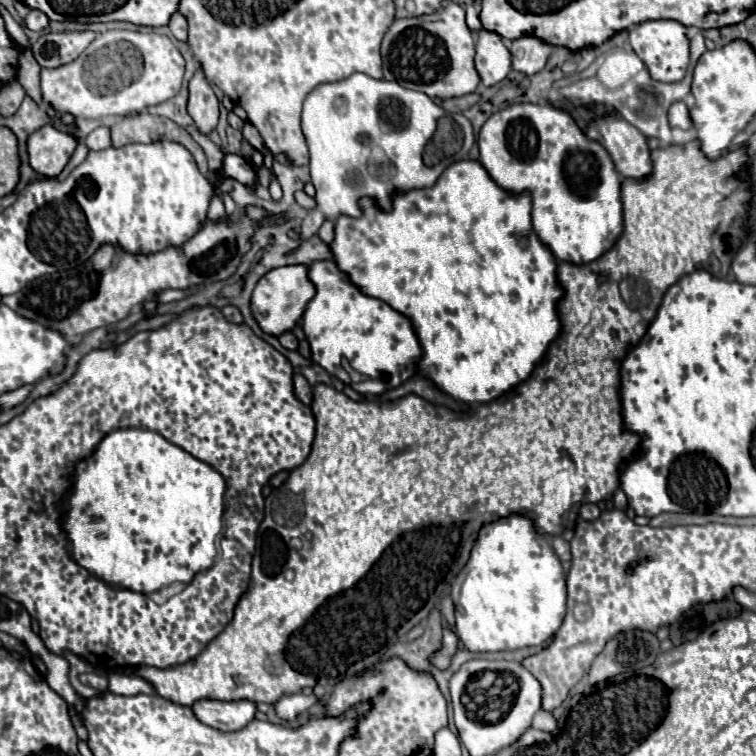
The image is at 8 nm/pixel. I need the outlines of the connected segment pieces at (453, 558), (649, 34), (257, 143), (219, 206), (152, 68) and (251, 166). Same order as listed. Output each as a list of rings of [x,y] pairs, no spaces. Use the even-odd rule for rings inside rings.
[[[691,140],[691,142],[681,144],[681,146],[667,146],[667,148],[651,150],[651,158],[653,158],[651,176],[647,176],[645,180],[627,178],[627,180],[621,182],[621,202],[623,202],[623,186],[625,186],[625,210],[623,210],[623,234],[621,234],[621,242],[619,242],[619,238],[617,238],[617,242],[613,244],[611,250],[607,250],[603,256],[599,256],[597,260],[593,260],[593,262],[589,262],[589,264],[559,262],[559,270],[557,270],[557,274],[559,274],[559,284],[561,284],[561,280],[563,280],[563,288],[565,288],[565,296],[563,296],[563,300],[559,302],[559,318],[561,318],[563,328],[561,328],[561,334],[559,334],[557,342],[551,344],[551,348],[549,348],[549,352],[547,352],[543,364],[537,366],[537,368],[533,370],[533,374],[531,374],[525,382],[517,384],[515,388],[511,388],[509,392],[505,392],[503,396],[499,396],[497,400],[493,400],[493,402],[489,402],[489,404],[481,404],[481,406],[471,408],[471,410],[469,410],[469,416],[465,416],[465,414],[461,414],[461,412],[453,412],[453,410],[449,410],[449,408],[445,408],[445,406],[441,406],[441,416],[439,416],[439,412],[437,412],[435,406],[431,406],[427,400],[423,400],[423,398],[419,398],[419,396],[415,396],[415,394],[403,396],[403,398],[399,398],[399,400],[395,400],[395,402],[389,402],[389,400],[359,400],[359,402],[355,402],[355,400],[347,398],[343,392],[337,392],[337,390],[331,388],[331,386],[317,384],[317,386],[313,388],[313,404],[311,404],[311,410],[313,410],[315,420],[317,420],[317,430],[315,430],[315,440],[313,440],[313,446],[311,446],[311,454],[307,456],[307,460],[305,460],[301,466],[297,466],[295,470],[289,472],[289,478],[283,482],[283,486],[281,486],[279,490],[273,490],[273,494],[265,498],[265,518],[263,518],[263,522],[261,522],[261,526],[259,526],[259,532],[257,532],[257,550],[255,550],[253,564],[251,564],[251,566],[253,566],[253,570],[251,570],[251,584],[249,584],[249,590],[239,598],[239,602],[237,602],[237,606],[235,606],[235,616],[233,616],[231,624],[227,624],[227,628],[225,628],[217,638],[213,638],[213,640],[207,644],[207,648],[205,648],[197,658],[193,658],[193,660],[189,660],[189,662],[185,662],[185,664],[179,664],[179,666],[165,668],[165,670],[163,670],[163,668],[141,666],[141,668],[137,670],[137,676],[149,680],[149,682],[155,686],[155,692],[157,692],[159,696],[163,696],[163,698],[167,698],[167,700],[171,700],[171,702],[175,702],[175,704],[183,704],[183,706],[191,706],[193,702],[197,702],[197,700],[201,700],[201,698],[213,698],[213,700],[251,700],[251,702],[275,704],[283,694],[301,692],[301,688],[305,688],[305,686],[311,686],[311,688],[313,688],[315,684],[321,684],[321,686],[325,686],[325,688],[327,688],[327,686],[333,688],[333,686],[337,684],[337,680],[343,680],[345,676],[357,674],[357,672],[369,668],[371,664],[379,662],[379,660],[383,658],[383,654],[385,654],[393,644],[401,642],[401,640],[405,638],[405,634],[407,634],[413,626],[417,626],[423,618],[427,618],[427,614],[433,610],[435,602],[437,602],[439,596],[441,596],[441,588],[445,588],[447,582],[451,582],[451,576],[455,574],[455,566],[457,566],[457,558],[459,558],[463,540],[465,540],[467,536],[471,536],[473,532],[477,532],[485,522],[493,522],[493,520],[497,520],[497,518],[511,516],[511,514],[523,514],[523,516],[529,516],[529,518],[535,522],[535,526],[537,526],[539,532],[545,532],[545,534],[563,534],[565,528],[573,528],[573,526],[575,526],[575,520],[577,520],[577,514],[579,514],[579,506],[581,506],[581,504],[585,504],[585,502],[597,504],[597,502],[607,500],[607,498],[613,496],[613,492],[619,488],[621,468],[627,466],[629,456],[635,456],[635,454],[639,456],[639,452],[641,452],[641,450],[639,450],[639,448],[641,448],[641,436],[637,436],[635,432],[629,432],[629,430],[623,426],[623,416],[621,416],[621,374],[619,374],[619,370],[621,370],[621,354],[615,354],[615,356],[613,356],[613,354],[609,354],[609,348],[629,348],[629,346],[637,346],[637,344],[641,342],[641,338],[645,336],[649,324],[653,322],[653,318],[655,318],[655,314],[657,314],[657,308],[661,306],[663,294],[665,294],[667,288],[673,286],[683,274],[689,274],[689,272],[693,272],[693,270],[697,270],[697,268],[705,268],[707,272],[711,272],[711,274],[717,276],[717,278],[725,278],[725,276],[727,276],[729,266],[731,266],[731,260],[733,260],[733,256],[737,254],[737,240],[741,242],[741,238],[743,238],[743,226],[745,226],[745,200],[749,200],[749,188],[745,188],[745,184],[737,184],[737,180],[729,180],[729,176],[733,176],[733,172],[737,172],[737,168],[741,168],[741,164],[745,164],[745,148],[743,148],[743,146],[737,148],[737,150],[733,150],[733,152],[727,152],[725,156],[721,156],[721,158],[717,158],[717,160],[705,160],[705,154],[701,152],[701,148],[697,148],[697,140]],[[627,276],[641,276],[641,278],[647,280],[649,290],[651,290],[651,296],[653,296],[651,306],[649,306],[647,310],[629,310],[629,306],[623,302],[623,298],[621,298],[621,294],[619,294],[619,282],[625,280]]]
[[[647,20],[629,28],[629,44],[641,56],[653,80],[677,82],[685,76],[689,64],[689,38],[687,28],[675,20]]]
[[[245,122],[245,126],[243,126],[243,138],[255,148],[255,150],[261,150],[263,148],[263,140],[261,140],[261,134],[257,132],[257,128],[253,128],[253,124],[249,124],[249,122]]]
[[[213,196],[211,206],[209,206],[209,220],[223,220],[223,218],[225,218],[225,208],[223,208],[223,202],[221,202],[221,198]]]
[[[111,30],[97,36],[77,60],[53,70],[43,68],[41,94],[43,102],[51,104],[57,114],[81,118],[125,116],[173,98],[181,90],[183,72],[185,60],[167,36]]]
[[[253,152],[253,156],[245,158],[241,154],[227,154],[223,160],[223,174],[227,178],[235,178],[241,184],[245,184],[249,190],[255,188],[257,180],[257,168],[263,164],[263,154]]]

